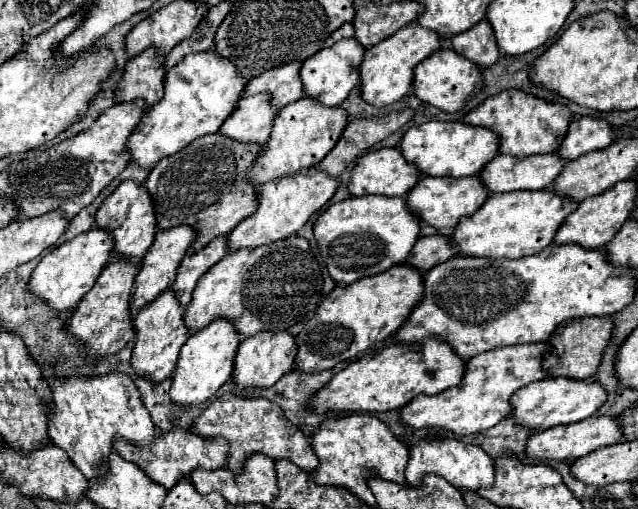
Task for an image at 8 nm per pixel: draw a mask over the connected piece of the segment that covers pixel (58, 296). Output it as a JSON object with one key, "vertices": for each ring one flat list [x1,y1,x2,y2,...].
{"vertices":[[90,229,86,233,76,235,74,239,54,247,50,253,42,257,30,277,30,291,50,303,56,311,74,309,86,291,92,289,104,265,114,257,114,239,106,229]]}

